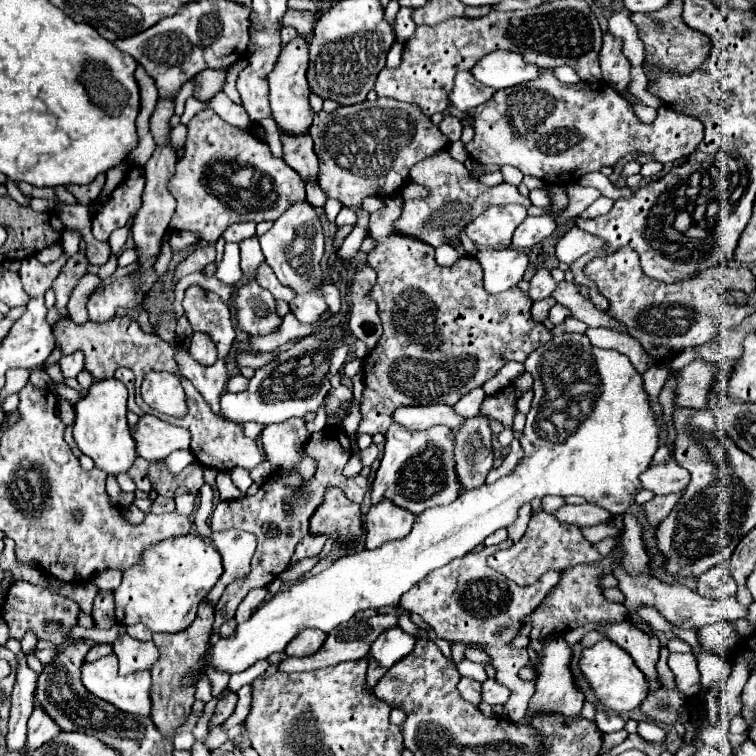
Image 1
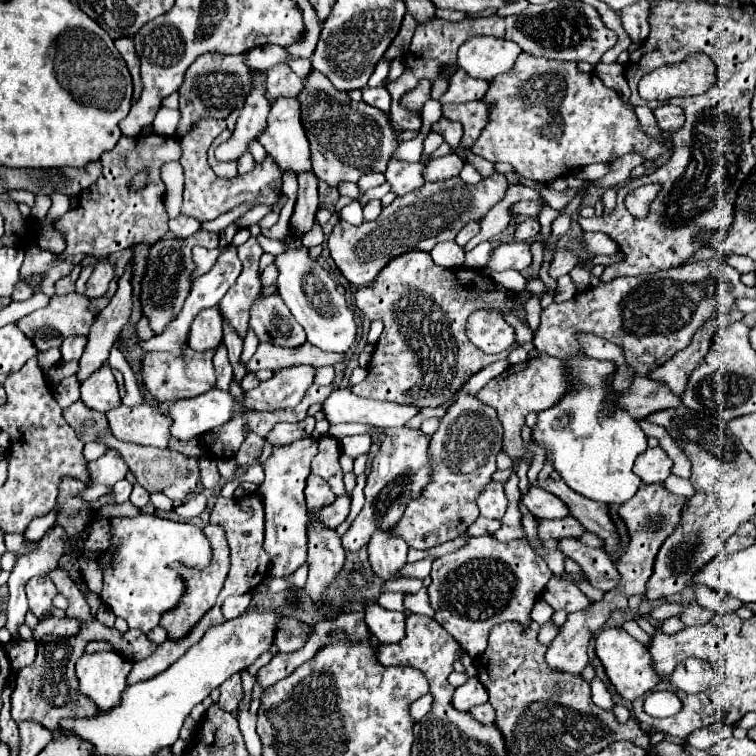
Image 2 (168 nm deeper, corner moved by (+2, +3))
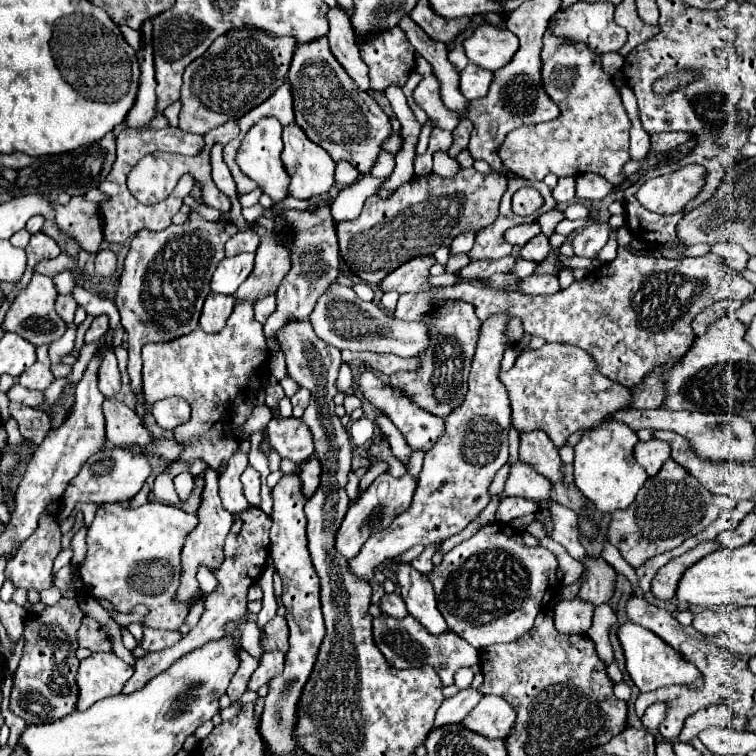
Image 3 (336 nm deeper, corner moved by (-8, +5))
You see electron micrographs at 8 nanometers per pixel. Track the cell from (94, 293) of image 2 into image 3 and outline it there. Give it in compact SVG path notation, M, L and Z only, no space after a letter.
M100 249L96 255L96 273L110 277L116 271L116 255L110 249Z

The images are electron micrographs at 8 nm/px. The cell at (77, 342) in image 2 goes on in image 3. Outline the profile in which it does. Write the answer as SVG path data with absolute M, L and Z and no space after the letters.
M98 315L98 317L94 317L90 329L86 331L86 343L98 341L108 329L110 329L110 325L108 325L108 315Z

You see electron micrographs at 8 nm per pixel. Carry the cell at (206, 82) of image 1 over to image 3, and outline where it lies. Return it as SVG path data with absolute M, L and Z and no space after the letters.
M248 27L220 35L208 51L184 71L184 85L180 91L180 129L204 135L230 119L240 119L252 107L264 103L264 99L286 81L294 49L296 39L268 35L266 31Z

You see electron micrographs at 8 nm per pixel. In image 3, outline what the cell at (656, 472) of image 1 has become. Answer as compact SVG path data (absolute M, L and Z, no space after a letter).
M658 439L638 441L634 447L634 459L638 465L646 469L648 475L656 475L668 457L670 457L668 443L658 441Z

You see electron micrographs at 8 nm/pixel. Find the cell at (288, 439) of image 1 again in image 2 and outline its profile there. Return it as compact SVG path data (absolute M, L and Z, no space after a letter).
M302 437L302 441L294 441L294 445L282 445L282 449L274 449L272 455L264 463L266 479L258 487L266 509L266 539L264 549L272 559L270 575L284 577L296 571L306 561L306 503L304 503L304 487L306 477L310 475L310 463L318 453L318 443L312 437Z

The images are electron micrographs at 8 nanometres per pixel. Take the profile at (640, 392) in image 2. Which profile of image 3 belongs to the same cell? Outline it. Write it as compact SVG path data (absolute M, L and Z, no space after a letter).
M544 343L540 349L526 349L510 371L500 373L508 389L512 419L518 431L542 429L560 449L568 435L578 429L598 427L608 415L630 407L630 389L612 383L596 369L596 361L568 343Z

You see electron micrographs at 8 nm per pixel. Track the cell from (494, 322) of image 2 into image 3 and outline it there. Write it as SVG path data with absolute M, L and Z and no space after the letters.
M620 227L616 231L618 237L618 255L614 261L604 263L596 269L592 269L582 281L574 281L568 289L562 289L554 295L524 295L524 293L506 293L506 291L492 291L482 287L480 283L462 283L462 285L450 285L450 287L432 287L428 291L420 293L404 293L398 299L396 311L392 313L398 319L420 319L426 321L428 317L438 315L438 307L448 299L462 299L474 305L476 315L480 321L486 321L494 313L510 313L512 317L522 319L524 331L536 337L558 343L570 343L584 351L588 351L598 365L598 371L606 375L608 379L624 385L624 387L636 387L652 369L674 363L694 341L694 331L690 327L692 319L704 309L710 307L714 301L720 299L738 299L744 301L754 293L754 285L742 279L734 269L726 267L718 255L702 255L692 259L656 259L656 257L642 257L634 255L628 245L632 243L633 235L628 227Z

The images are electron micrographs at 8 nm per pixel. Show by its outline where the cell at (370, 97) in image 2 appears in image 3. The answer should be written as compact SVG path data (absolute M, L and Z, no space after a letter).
M390 117L390 123L392 125L393 133L392 135L384 142L383 150L386 152L396 155L402 146L401 139L401 125L397 118Z

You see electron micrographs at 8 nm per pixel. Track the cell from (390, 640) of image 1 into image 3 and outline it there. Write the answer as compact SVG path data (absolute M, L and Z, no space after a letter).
M394 591L390 595L386 593L382 597L382 601L380 601L380 607L382 607L382 613L392 615L392 617L398 617L398 619L402 619L402 617L408 615L406 603L404 603L404 599L400 599L400 593L398 591Z

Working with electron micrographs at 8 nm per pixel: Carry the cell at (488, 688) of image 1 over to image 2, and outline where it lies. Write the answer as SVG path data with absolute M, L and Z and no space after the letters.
M470 677L462 687L456 689L452 697L452 705L458 711L470 711L474 705L480 705L486 701L488 701L488 693L486 693L486 687L478 681L478 677Z

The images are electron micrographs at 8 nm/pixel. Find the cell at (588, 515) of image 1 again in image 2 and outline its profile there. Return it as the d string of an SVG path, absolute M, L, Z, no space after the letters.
M530 487L528 493L522 497L522 503L530 509L530 513L534 513L540 519L564 519L570 515L566 503L554 497L554 493L540 487Z

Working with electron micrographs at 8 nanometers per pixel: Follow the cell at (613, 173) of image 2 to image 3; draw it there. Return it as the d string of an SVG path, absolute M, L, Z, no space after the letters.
M678 131L678 133L658 133L658 135L650 135L650 149L656 153L666 153L670 149L676 149L678 145L686 143L688 139L692 139L690 133Z

